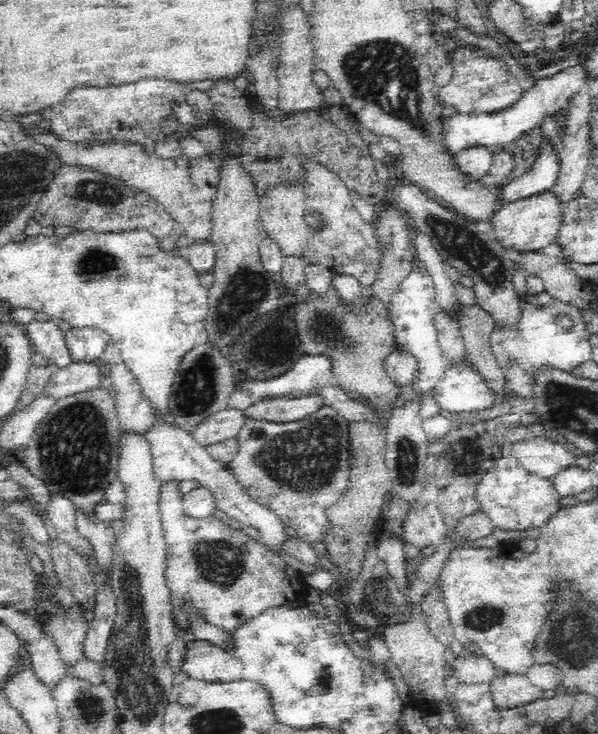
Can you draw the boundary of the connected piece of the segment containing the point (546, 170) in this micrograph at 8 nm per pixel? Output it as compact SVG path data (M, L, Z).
M545 141L540 146L540 158L536 164L505 185L498 186L499 201L516 202L551 190L559 171L558 151Z

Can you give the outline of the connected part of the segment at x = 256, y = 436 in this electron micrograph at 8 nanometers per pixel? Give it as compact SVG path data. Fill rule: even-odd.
M321 406L312 414L287 423L246 417L234 436L237 451L229 465L238 485L253 500L273 510L284 526L296 530L296 535L305 542L318 543L328 532L325 509L332 506L340 498L338 492L346 488L346 432L348 422L332 406Z

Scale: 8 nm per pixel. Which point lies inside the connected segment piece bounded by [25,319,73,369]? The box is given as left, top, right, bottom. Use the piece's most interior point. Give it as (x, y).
(48, 338)

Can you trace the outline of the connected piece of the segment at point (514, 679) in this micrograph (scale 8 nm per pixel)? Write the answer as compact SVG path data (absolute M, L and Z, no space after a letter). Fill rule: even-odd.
M506 673L495 676L490 683L492 698L500 711L544 698L544 689L530 681L527 674Z

